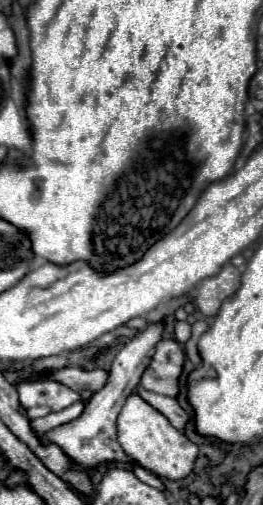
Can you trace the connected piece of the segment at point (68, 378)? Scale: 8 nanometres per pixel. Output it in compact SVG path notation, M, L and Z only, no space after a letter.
M67 366L67 368L55 370L51 374L51 378L67 384L71 390L77 390L77 392L85 392L85 390L99 392L107 384L109 372L101 370L101 368L85 370L85 368L71 368L71 366Z

